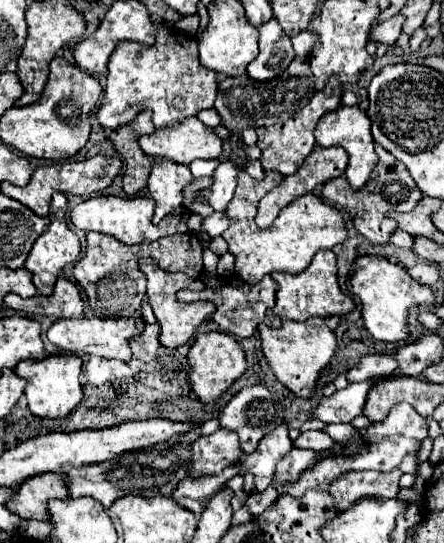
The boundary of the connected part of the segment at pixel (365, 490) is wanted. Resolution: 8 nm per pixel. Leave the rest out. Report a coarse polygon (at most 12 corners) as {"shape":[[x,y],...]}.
{"shape":[[349,471],[331,483],[345,511],[365,497],[399,495],[401,471]]}

